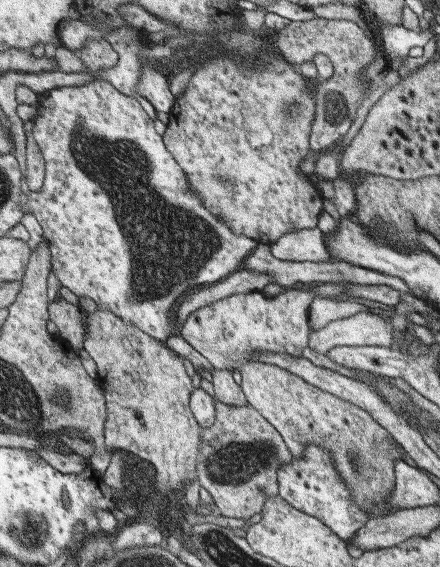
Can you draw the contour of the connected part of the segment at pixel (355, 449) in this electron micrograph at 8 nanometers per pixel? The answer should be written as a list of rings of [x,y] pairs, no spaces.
[[[252,361],[243,365],[241,390],[283,437],[293,458],[301,459],[309,443],[327,449],[352,492],[351,500],[370,516],[389,515],[397,508],[388,504],[396,488],[395,462],[405,454],[401,446],[368,412],[333,396],[300,376],[271,364]]]

